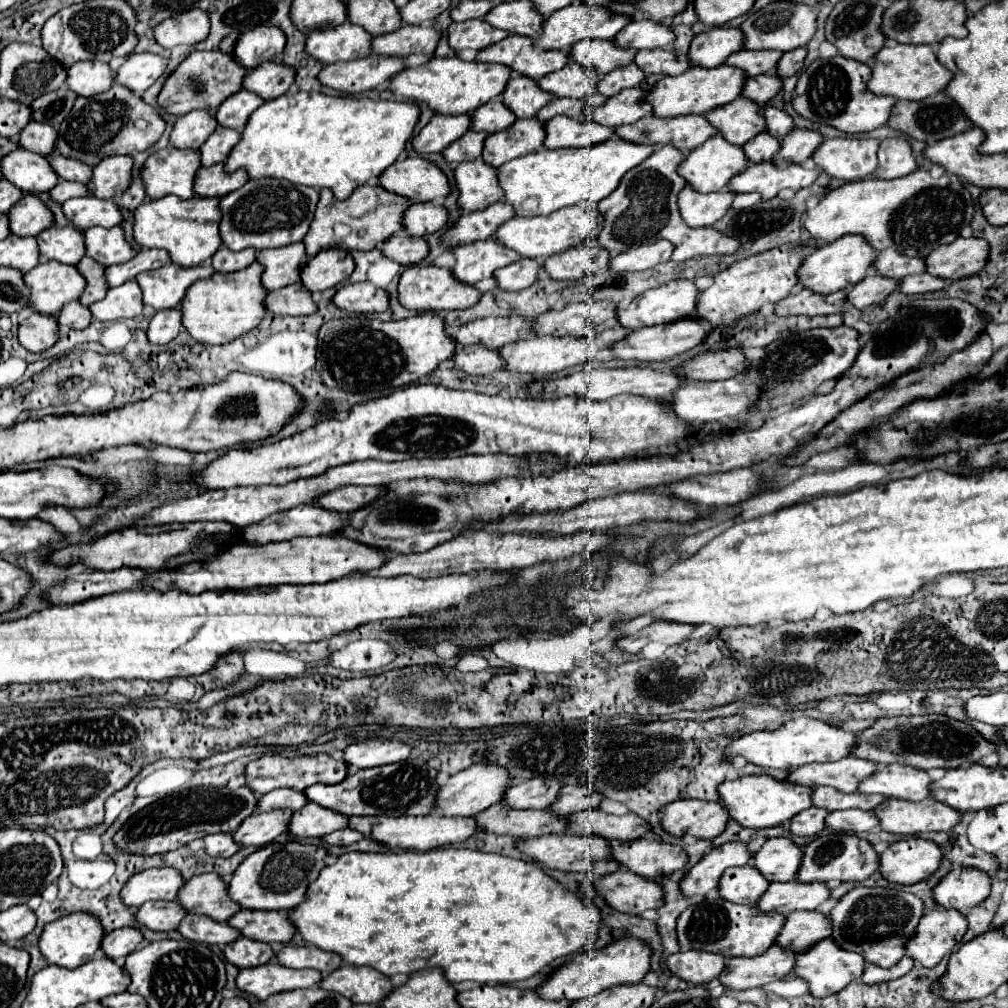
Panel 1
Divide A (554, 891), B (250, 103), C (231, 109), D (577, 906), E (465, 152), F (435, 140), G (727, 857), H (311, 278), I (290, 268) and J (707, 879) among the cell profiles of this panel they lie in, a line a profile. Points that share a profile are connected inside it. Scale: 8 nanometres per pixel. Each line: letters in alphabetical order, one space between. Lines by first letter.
A D
B C
E
F
G J
H
I

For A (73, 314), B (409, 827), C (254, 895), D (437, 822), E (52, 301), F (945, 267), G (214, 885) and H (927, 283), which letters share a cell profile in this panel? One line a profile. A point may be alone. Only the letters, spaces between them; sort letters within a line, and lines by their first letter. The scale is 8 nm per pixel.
A
B D
C
E
F
G
H

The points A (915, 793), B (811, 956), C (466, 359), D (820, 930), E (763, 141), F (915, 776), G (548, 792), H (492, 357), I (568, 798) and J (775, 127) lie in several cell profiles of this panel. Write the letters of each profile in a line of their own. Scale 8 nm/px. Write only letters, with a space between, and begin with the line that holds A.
A F
B
C H
D
E
G
I
J

